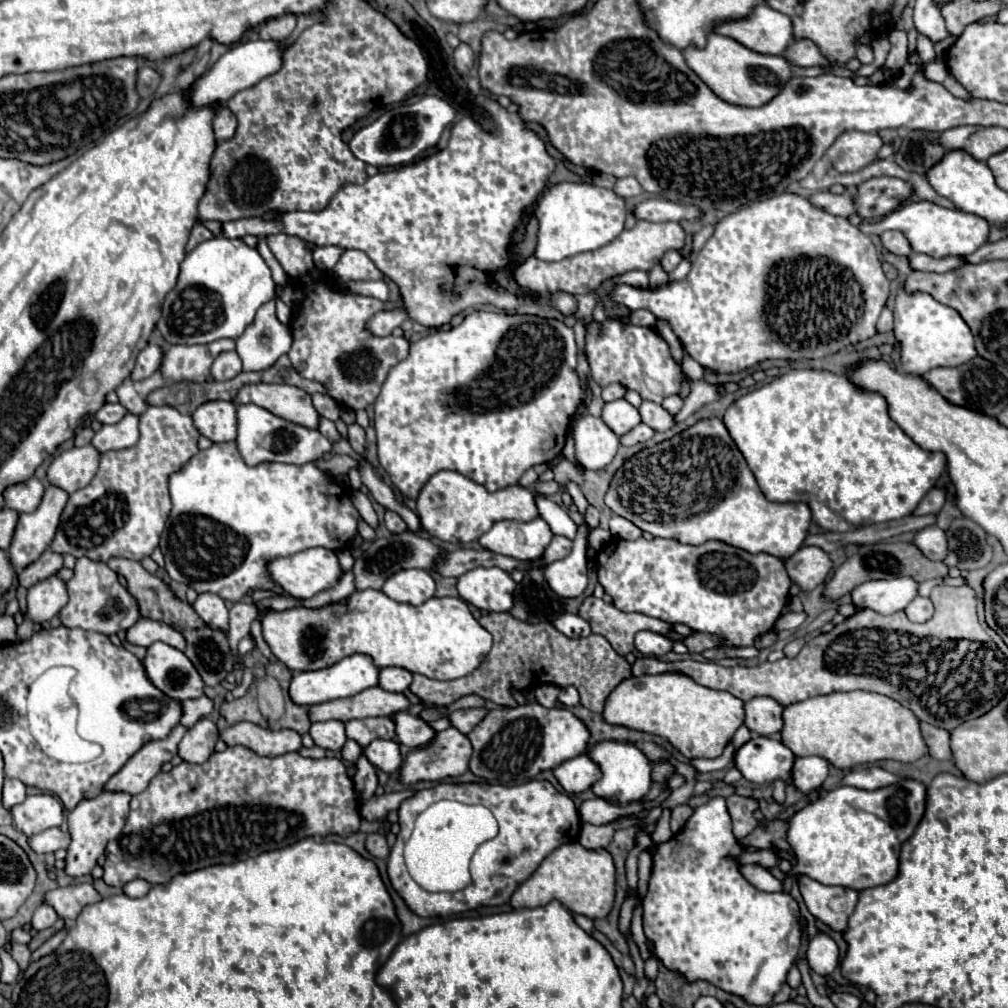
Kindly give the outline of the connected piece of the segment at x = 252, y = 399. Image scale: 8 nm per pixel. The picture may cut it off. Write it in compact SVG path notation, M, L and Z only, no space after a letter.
M268 383L244 385L238 391L234 403L254 403L286 421L292 421L310 429L318 429L318 423L320 423L320 415L312 405L310 395L294 385L284 385L284 383L282 385L268 385Z

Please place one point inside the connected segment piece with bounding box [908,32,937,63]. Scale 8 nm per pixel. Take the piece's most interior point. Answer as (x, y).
(925, 49)

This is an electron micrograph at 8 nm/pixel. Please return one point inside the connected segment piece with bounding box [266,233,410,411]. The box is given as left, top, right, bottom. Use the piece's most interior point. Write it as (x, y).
(331, 345)

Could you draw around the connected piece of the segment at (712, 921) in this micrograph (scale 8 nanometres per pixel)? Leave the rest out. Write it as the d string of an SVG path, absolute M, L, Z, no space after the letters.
M712 797L708 803L704 803L702 807L698 807L694 811L694 815L686 821L686 827L674 835L670 841L662 843L656 851L654 851L654 863L652 863L652 877L650 877L650 887L648 887L648 893L644 897L644 933L650 941L654 941L654 951L656 951L656 957L672 971L680 971L686 975L688 981L696 981L696 979L702 979L702 981L708 981L728 993L734 993L734 995L740 995L746 1003L750 1005L770 1005L772 1003L772 997L780 991L780 987L784 985L786 981L786 975L790 971L790 967L794 965L794 959L798 955L798 947L800 947L800 923L798 923L798 917L796 917L796 911L798 911L798 905L796 901L788 895L788 893L766 893L766 891L760 891L756 887L752 887L744 877L742 873L738 871L738 855L742 853L736 837L732 835L732 821L730 821L730 813L728 813L728 807L726 807L726 799L724 797Z

